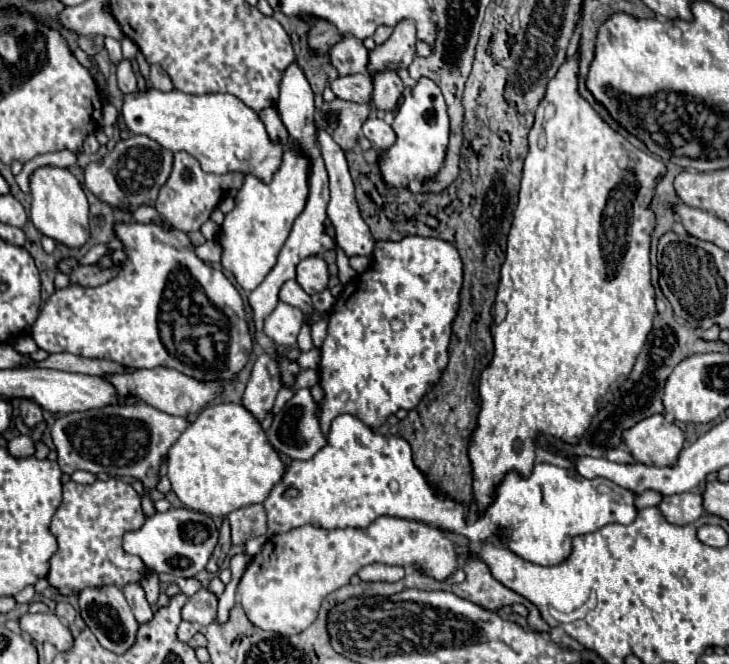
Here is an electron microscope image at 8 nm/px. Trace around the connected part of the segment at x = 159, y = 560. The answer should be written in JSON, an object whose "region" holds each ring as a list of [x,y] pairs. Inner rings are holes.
{"region":[[[168,509],[146,519],[144,527],[124,535],[124,551],[138,555],[146,567],[156,573],[172,573],[176,577],[194,577],[200,573],[218,545],[218,527],[212,517],[192,509]]]}

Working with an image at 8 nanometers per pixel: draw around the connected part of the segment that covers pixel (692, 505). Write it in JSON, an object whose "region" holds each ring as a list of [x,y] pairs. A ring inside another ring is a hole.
{"region":[[[682,493],[682,495],[664,497],[658,507],[660,507],[662,515],[670,523],[676,523],[676,525],[694,523],[704,513],[702,495],[700,493]]]}

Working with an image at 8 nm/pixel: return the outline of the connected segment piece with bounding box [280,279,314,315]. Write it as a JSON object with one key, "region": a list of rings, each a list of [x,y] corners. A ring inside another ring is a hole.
{"region":[[[290,279],[290,281],[286,281],[286,283],[282,285],[282,289],[280,289],[280,301],[302,309],[304,315],[312,315],[312,313],[314,313],[310,295],[308,295],[294,279]]]}

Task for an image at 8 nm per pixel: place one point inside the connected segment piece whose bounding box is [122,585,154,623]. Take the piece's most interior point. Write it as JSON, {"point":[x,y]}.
{"point":[134,595]}

